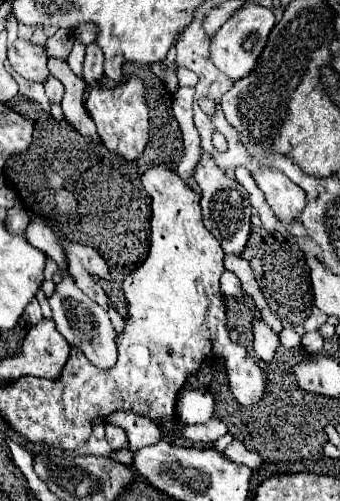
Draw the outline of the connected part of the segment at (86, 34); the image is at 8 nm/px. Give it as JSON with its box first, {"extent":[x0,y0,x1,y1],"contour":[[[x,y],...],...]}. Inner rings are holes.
{"extent":[75,24,97,44],"contour":[[[83,24],[83,26],[75,28],[75,38],[81,40],[83,44],[91,44],[95,40],[95,32],[97,32],[97,28],[93,24]]]}

